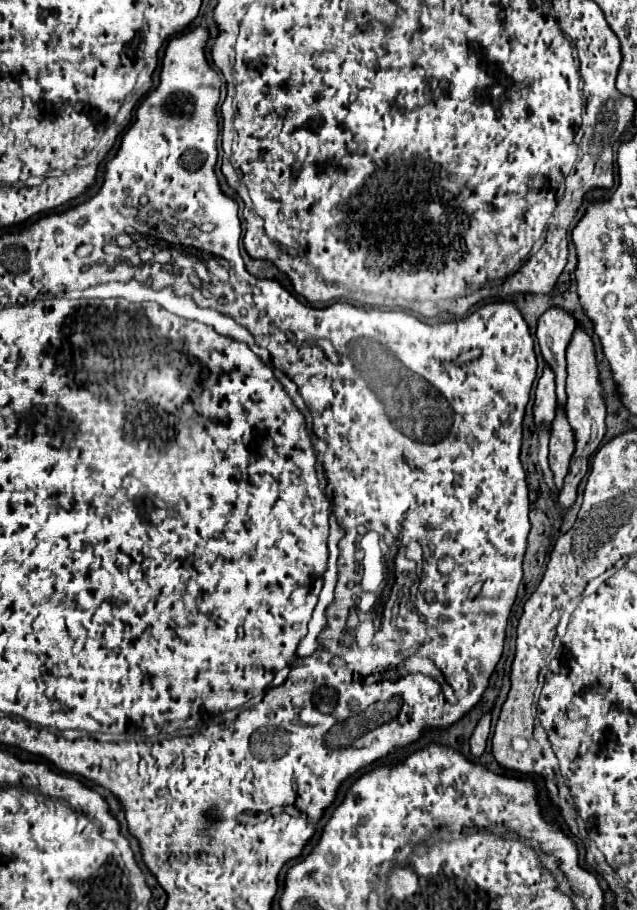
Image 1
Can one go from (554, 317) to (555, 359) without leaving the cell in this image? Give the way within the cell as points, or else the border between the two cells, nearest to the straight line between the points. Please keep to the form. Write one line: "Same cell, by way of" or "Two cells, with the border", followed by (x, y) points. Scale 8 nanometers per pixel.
Same cell, by way of (557, 339)

